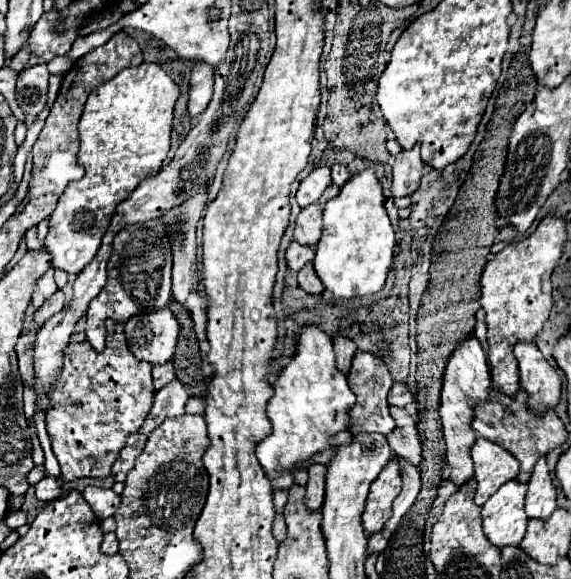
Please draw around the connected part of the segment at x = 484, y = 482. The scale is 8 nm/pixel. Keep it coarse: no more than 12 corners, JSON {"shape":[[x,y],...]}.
{"shape":[[476,438],[472,446],[474,502],[518,474],[518,460],[500,444]]}

